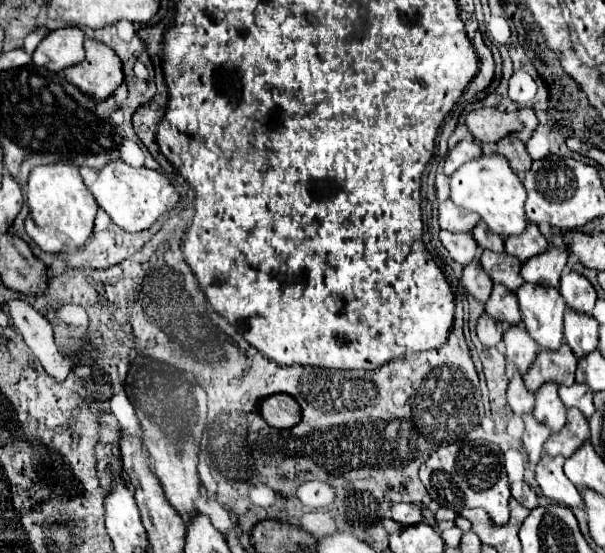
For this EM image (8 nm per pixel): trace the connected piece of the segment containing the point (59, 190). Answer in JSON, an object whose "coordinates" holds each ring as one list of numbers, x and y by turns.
{"coordinates":[[66,163,38,165,30,171,26,185,26,201,30,215,26,219,26,233,46,253,70,253,80,249,92,233,98,203,84,185,80,169]]}

